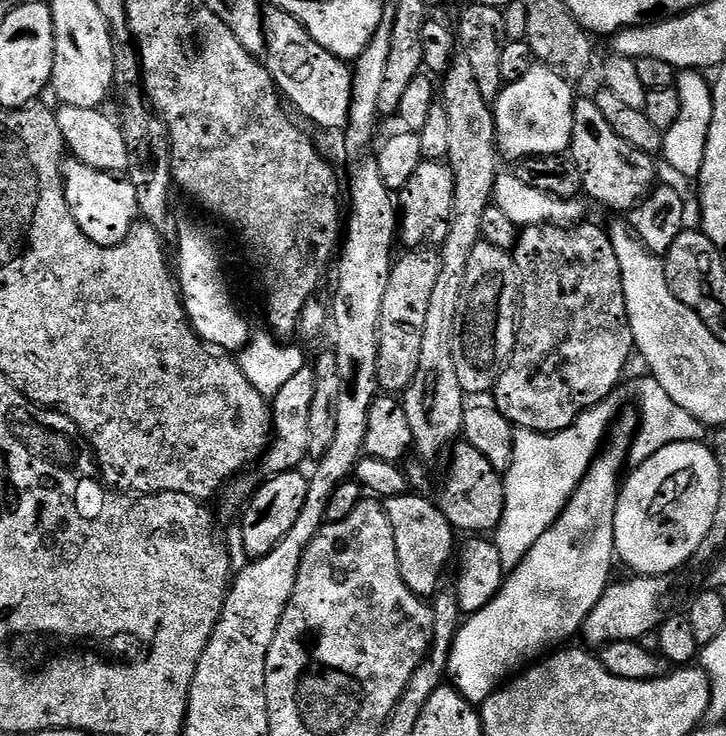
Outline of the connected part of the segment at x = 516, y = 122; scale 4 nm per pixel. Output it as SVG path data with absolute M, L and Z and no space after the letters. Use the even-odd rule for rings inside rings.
M534 66L522 78L505 83L494 101L496 114L496 147L501 157L509 156L512 162L527 160L530 156L559 156L569 151L574 126L574 106L577 97L572 96L573 85L565 77L543 66Z

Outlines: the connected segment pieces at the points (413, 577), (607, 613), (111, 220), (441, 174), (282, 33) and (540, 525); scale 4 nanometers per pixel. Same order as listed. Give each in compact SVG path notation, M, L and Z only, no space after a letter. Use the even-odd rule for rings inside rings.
M405 494L395 496L383 501L384 509L394 530L394 542L398 550L398 566L402 570L402 578L414 594L422 598L435 597L441 591L440 579L448 568L448 563L453 563L454 549L457 547L457 533L452 523L442 514L439 503L427 500L424 494Z
M668 576L631 577L633 580L624 580L621 584L609 583L608 588L598 598L594 610L586 614L582 627L583 643L603 646L614 642L637 642L653 635L665 619L664 607L668 604L668 595L672 592L671 579Z
M75 158L65 159L62 171L64 197L82 234L86 234L86 238L90 238L90 242L98 246L113 248L116 244L122 244L142 216L138 206L138 194L131 179L103 172L94 166L86 166L86 162Z
M424 160L414 170L410 182L398 192L398 236L404 248L435 249L448 236L454 206L454 174L446 162Z
M275 6L269 8L264 12L263 20L264 64L277 89L316 125L337 131L346 128L352 97L351 67L314 42L300 20Z
M600 414L579 416L565 432L516 432L514 458L504 476L504 517L494 533L505 570L517 568L522 558L530 554L530 546L534 546L534 542L538 542L538 538L542 538L548 527L563 514L574 490L592 467L606 436L604 420L596 415Z

